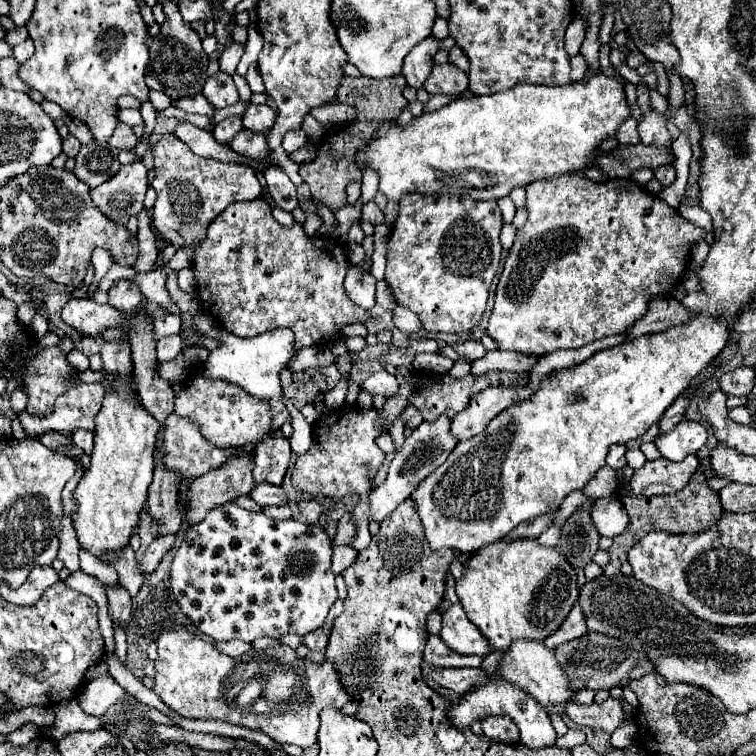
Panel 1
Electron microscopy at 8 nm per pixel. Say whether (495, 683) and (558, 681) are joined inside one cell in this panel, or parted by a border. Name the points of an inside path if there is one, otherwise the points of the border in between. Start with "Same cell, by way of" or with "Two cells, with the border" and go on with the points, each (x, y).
Two cells, with the border (504, 652), (504, 657), (500, 664), (500, 670), (504, 678), (527, 690), (542, 706), (546, 707)

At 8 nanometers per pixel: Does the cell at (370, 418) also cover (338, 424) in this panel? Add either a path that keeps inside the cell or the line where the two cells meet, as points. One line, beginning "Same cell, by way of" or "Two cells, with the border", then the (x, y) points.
Same cell, by way of (353, 417)

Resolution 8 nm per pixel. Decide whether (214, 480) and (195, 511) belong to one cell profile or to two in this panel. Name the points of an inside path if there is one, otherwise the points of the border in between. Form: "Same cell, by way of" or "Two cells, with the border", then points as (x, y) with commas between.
Same cell, by way of (210, 499)

